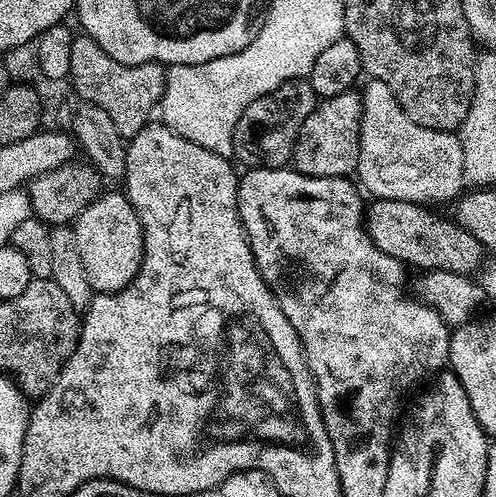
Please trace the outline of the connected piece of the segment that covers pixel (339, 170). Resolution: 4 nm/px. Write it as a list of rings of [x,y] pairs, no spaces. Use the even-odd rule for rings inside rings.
[[[356,90],[344,91],[318,102],[299,129],[291,160],[292,170],[313,179],[349,177],[357,170],[359,133],[361,132],[361,96]]]

